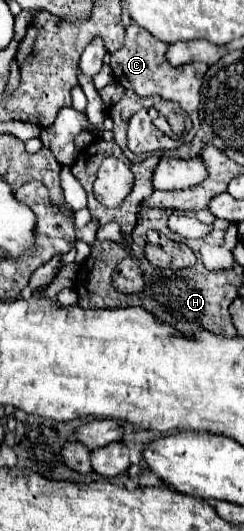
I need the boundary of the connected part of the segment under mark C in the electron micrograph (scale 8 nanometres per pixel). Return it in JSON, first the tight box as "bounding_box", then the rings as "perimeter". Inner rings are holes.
{"bounding_box":[110,22,208,130],"perimeter":[[[130,22],[126,28],[124,46],[118,52],[110,54],[110,66],[114,68],[114,80],[120,86],[134,90],[138,94],[158,94],[164,100],[178,102],[182,106],[182,110],[186,114],[190,114],[190,118],[194,120],[194,130],[196,130],[196,110],[198,110],[198,102],[200,102],[198,90],[200,90],[202,78],[204,78],[204,72],[208,70],[208,66],[204,62],[170,66],[168,60],[160,58],[160,46],[168,46],[168,44],[162,40],[156,40],[154,36],[150,36],[150,32],[146,32],[138,24]]]}

